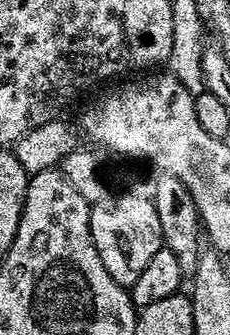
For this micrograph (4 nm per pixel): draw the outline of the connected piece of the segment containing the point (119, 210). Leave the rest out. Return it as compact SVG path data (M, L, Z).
M126 192L115 193L108 193L105 200L91 206L91 235L109 276L118 286L130 288L145 264L149 264L153 252L164 249L161 220L157 220L157 208L151 200L141 200L141 196Z

